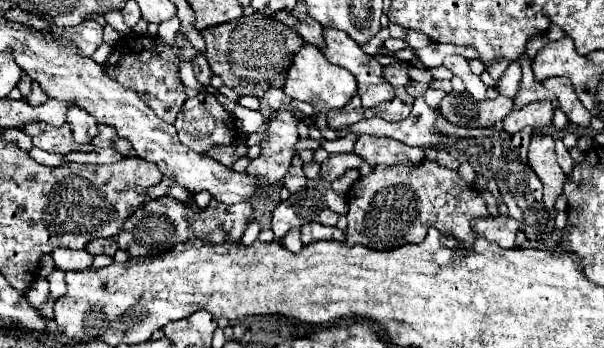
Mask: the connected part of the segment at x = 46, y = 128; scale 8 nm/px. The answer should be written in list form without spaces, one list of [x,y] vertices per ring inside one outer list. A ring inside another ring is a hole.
[[[38,121],[38,123],[28,123],[28,127],[20,127],[20,129],[32,135],[34,147],[40,147],[48,153],[68,155],[72,151],[92,151],[94,149],[92,143],[76,143],[68,123],[64,123],[62,127],[54,127],[54,125]]]

